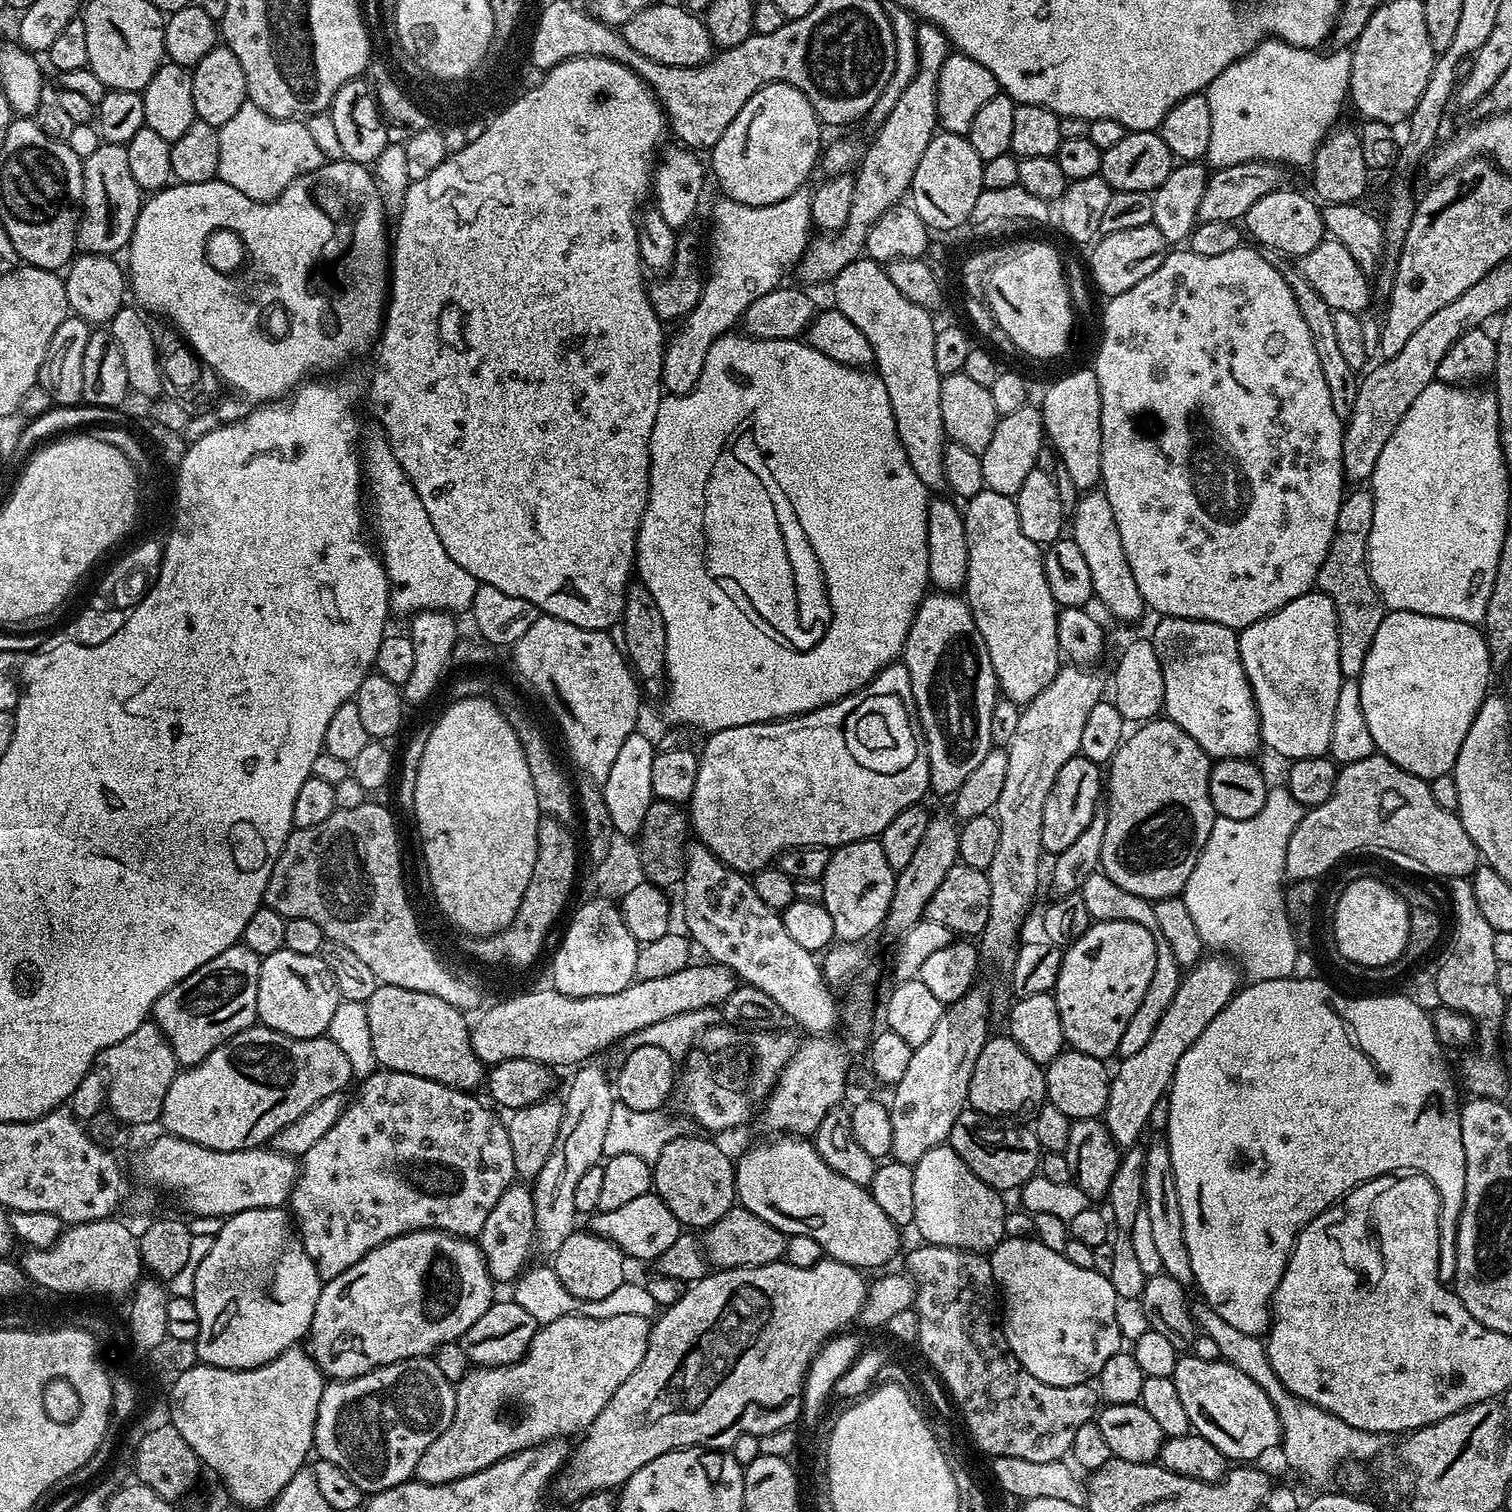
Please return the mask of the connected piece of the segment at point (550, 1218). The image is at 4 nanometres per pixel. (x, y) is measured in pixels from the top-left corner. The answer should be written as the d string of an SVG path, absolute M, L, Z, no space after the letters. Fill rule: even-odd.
M585 1062L571 1073L573 1076L568 1084L568 1093L562 1096L564 1113L562 1126L558 1130L558 1142L554 1142L554 1150L550 1150L546 1166L542 1166L531 1185L536 1223L534 1244L539 1251L541 1248L548 1254L556 1253L558 1246L562 1246L562 1242L566 1242L566 1238L577 1231L578 1213L574 1206L574 1190L578 1187L578 1178L582 1178L586 1170L597 1167L604 1156L602 1142L605 1141L609 1125L610 1110L616 1102L614 1084L610 1076L592 1063Z

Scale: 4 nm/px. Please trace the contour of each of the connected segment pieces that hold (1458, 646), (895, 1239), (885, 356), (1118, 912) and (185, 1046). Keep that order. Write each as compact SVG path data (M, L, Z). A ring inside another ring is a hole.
M1389 611L1382 626L1378 626L1378 634L1374 634L1374 642L1370 642L1370 654L1366 654L1366 666L1362 666L1362 674L1358 678L1362 694L1362 714L1366 714L1366 726L1370 726L1370 738L1374 738L1376 752L1397 764L1402 770L1429 782L1439 776L1449 775L1455 769L1458 750L1462 750L1466 734L1470 734L1470 722L1474 722L1474 714L1478 714L1482 702L1490 694L1488 679L1492 675L1494 675L1492 655L1488 653L1488 643L1484 640L1483 631L1477 625L1426 614Z
M780 1134L775 1138L768 1138L772 1140L764 1140L761 1144L756 1144L753 1148L748 1148L744 1153L741 1154L740 1160L735 1161L734 1167L736 1169L736 1199L738 1201L739 1207L745 1208L746 1210L750 1210L750 1214L758 1214L758 1218L762 1218L762 1222L770 1222L770 1226L774 1226L779 1232L783 1232L785 1236L790 1237L794 1235L806 1235L809 1238L814 1238L815 1242L818 1242L818 1246L822 1246L822 1250L824 1251L824 1256L831 1258L833 1260L837 1260L838 1262L842 1262L843 1264L854 1265L856 1268L861 1270L869 1270L868 1268L880 1268L883 1264L888 1264L892 1259L896 1256L896 1251L900 1248L900 1232L901 1229L894 1222L890 1222L890 1218L886 1218L886 1214L878 1207L878 1202L874 1202L874 1198L872 1197L871 1191L865 1185L859 1184L858 1182L850 1182L850 1178L842 1178L842 1174L834 1174L834 1170L830 1170L830 1166L826 1166L826 1162L822 1162L822 1158L818 1154L818 1150L816 1149L815 1143L811 1139L801 1138L799 1136L794 1136L791 1134Z
M858 258L854 262L847 264L831 281L830 287L832 287L832 296L836 299L833 300L834 307L842 314L846 314L846 318L850 318L850 322L854 322L854 326L858 326L858 330L862 330L862 334L866 334L866 342L870 342L870 350L874 350L874 371L877 376L882 378L882 382L886 386L886 394L890 394L890 410L894 410L894 422L898 430L898 438L902 442L902 450L906 450L906 458L910 458L910 466L914 466L914 474L918 474L918 478L922 478L922 482L929 490L943 489L945 487L944 446L946 437L944 435L944 427L942 426L942 390L940 389L942 377L940 377L938 370L934 366L934 338L936 337L937 325L935 323L932 324L932 319L934 319L933 313L928 312L922 306L914 306L914 302L910 302L910 298L905 298L894 287L894 282L890 282L887 267L883 263L871 258Z
M1097 870L1082 882L1078 895L1082 902L1086 902L1086 910L1090 910L1093 921L1098 920L1121 920L1122 922L1138 922L1138 926L1146 926L1150 934L1154 934L1154 946L1156 947L1156 957L1154 958L1154 978L1150 978L1150 987L1146 990L1146 995L1142 997L1142 1002L1138 1010L1134 1010L1134 1015L1130 1017L1130 1023L1126 1026L1126 1031L1122 1033L1122 1042L1118 1042L1116 1056L1123 1058L1130 1054L1138 1054L1146 1042L1150 1042L1154 1034L1154 1026L1166 1014L1166 1006L1174 998L1174 994L1180 985L1182 969L1180 963L1174 958L1174 950L1170 950L1170 945L1166 943L1162 930L1158 930L1158 918L1154 918L1152 909L1153 901L1142 898L1138 894L1130 894L1130 890L1122 890L1118 882L1110 882L1110 878L1103 870Z
M237 942L222 950L218 958L210 958L206 966L198 966L190 978L182 978L158 1002L150 1013L151 1019L162 1030L180 1066L202 1062L210 1050L222 1046L234 1034L257 1023L258 970L261 957Z

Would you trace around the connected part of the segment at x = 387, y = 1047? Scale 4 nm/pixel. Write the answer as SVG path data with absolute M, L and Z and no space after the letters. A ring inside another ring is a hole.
M380 984L370 994L366 1002L366 1018L370 1021L370 1039L374 1045L374 1058L381 1069L390 1072L405 1072L418 1078L430 1078L442 1082L442 1086L456 1088L459 1092L475 1093L476 1087L486 1080L486 1065L474 1054L469 1021L464 1021L465 1013L442 1002L434 994L422 990L406 990L402 986Z

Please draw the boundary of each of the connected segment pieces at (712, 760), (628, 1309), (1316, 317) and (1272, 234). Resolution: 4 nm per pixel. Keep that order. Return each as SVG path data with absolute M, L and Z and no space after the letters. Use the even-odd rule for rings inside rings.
M902 662L886 665L872 681L870 681L865 688L859 688L856 692L844 696L840 700L836 700L833 704L822 706L818 710L810 710L804 712L801 716L790 716L787 720L771 720L765 724L751 724L750 726L730 726L726 730L718 730L711 733L707 737L708 740L704 744L704 749L699 749L698 755L700 761L698 762L698 779L694 782L694 794L688 799L686 811L690 817L690 828L694 833L695 839L705 846L719 858L726 866L730 866L736 872L743 872L745 874L755 874L761 872L764 868L769 867L779 857L780 853L790 848L827 848L829 850L840 848L844 844L850 842L858 842L859 840L870 840L879 837L881 832L886 830L886 826L890 826L890 822L894 822L894 818L898 818L898 814L902 814L902 810L906 810L912 804L921 803L925 798L924 795L929 795L930 789L928 787L928 779L930 778L930 766L928 765L928 751L923 744L921 737L918 735L917 725L914 723L914 716L910 709L914 705L914 694L910 686L910 674L906 670L906 666Z
M552 1266L532 1270L530 1268L522 1272L516 1277L514 1287L516 1287L516 1293L514 1293L516 1304L522 1306L522 1310L527 1310L530 1318L534 1318L537 1325L549 1324L558 1318L566 1318L567 1316L601 1320L602 1318L614 1318L618 1314L638 1314L638 1318L652 1318L658 1312L654 1298L650 1298L650 1290L643 1283L625 1282L606 1298L583 1300L582 1298L574 1298L574 1294L570 1294L570 1290L566 1290L566 1286L562 1286L562 1282L558 1282L558 1274L555 1267Z
M1285 267L1283 274L1286 278L1286 286L1290 286L1290 294L1294 294L1294 302L1298 302L1298 311L1301 312L1302 319L1306 321L1306 327L1310 329L1310 338L1314 338L1314 351L1318 353L1318 363L1322 365L1322 375L1325 376L1326 386L1330 389L1330 402L1334 402L1334 414L1338 414L1340 420L1347 422L1354 410L1354 398L1360 386L1357 369L1346 362L1338 346L1338 334L1334 330L1334 309L1326 306L1318 290L1314 290L1314 286L1310 286L1310 282L1302 278L1299 267Z
M1281 186L1276 192L1265 194L1259 202L1254 202L1254 206L1246 210L1242 221L1247 235L1249 232L1257 240L1255 243L1264 250L1273 248L1274 251L1293 258L1310 254L1314 246L1325 240L1326 233L1322 222L1321 205L1307 191L1305 192L1291 192L1288 186Z

